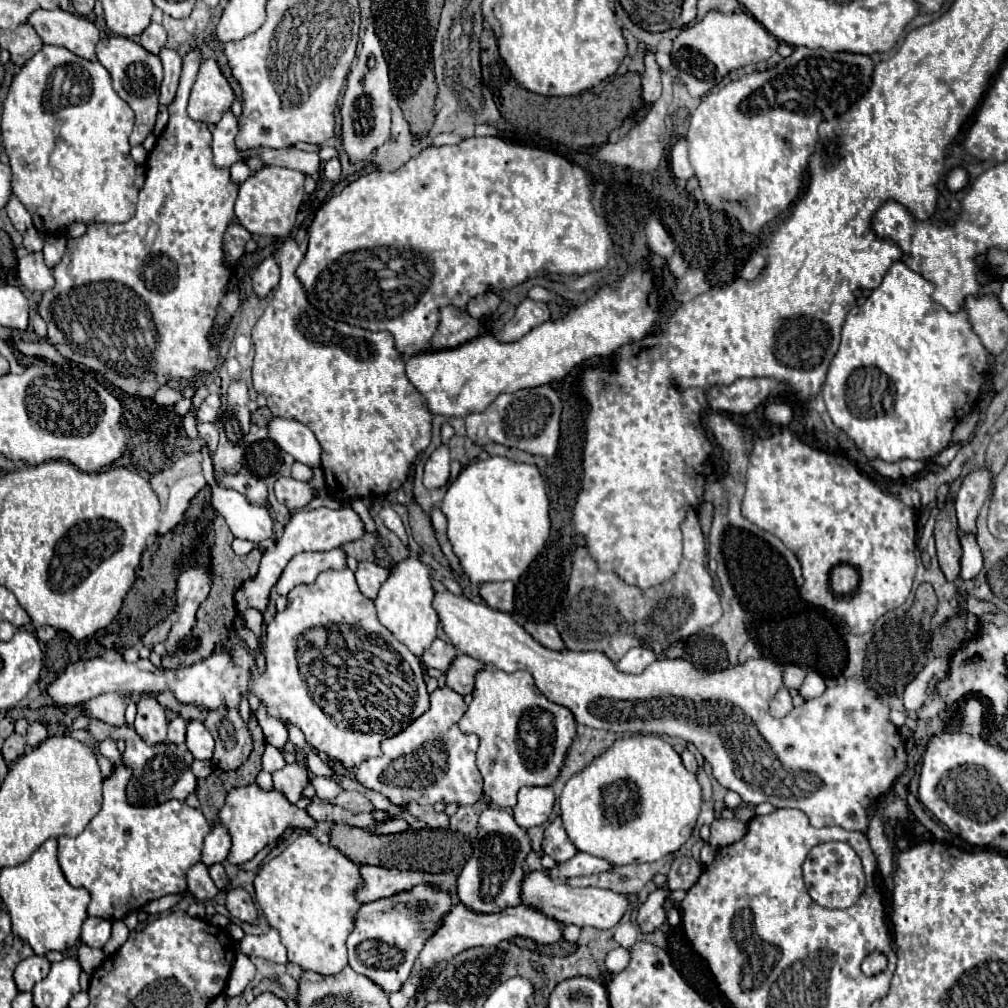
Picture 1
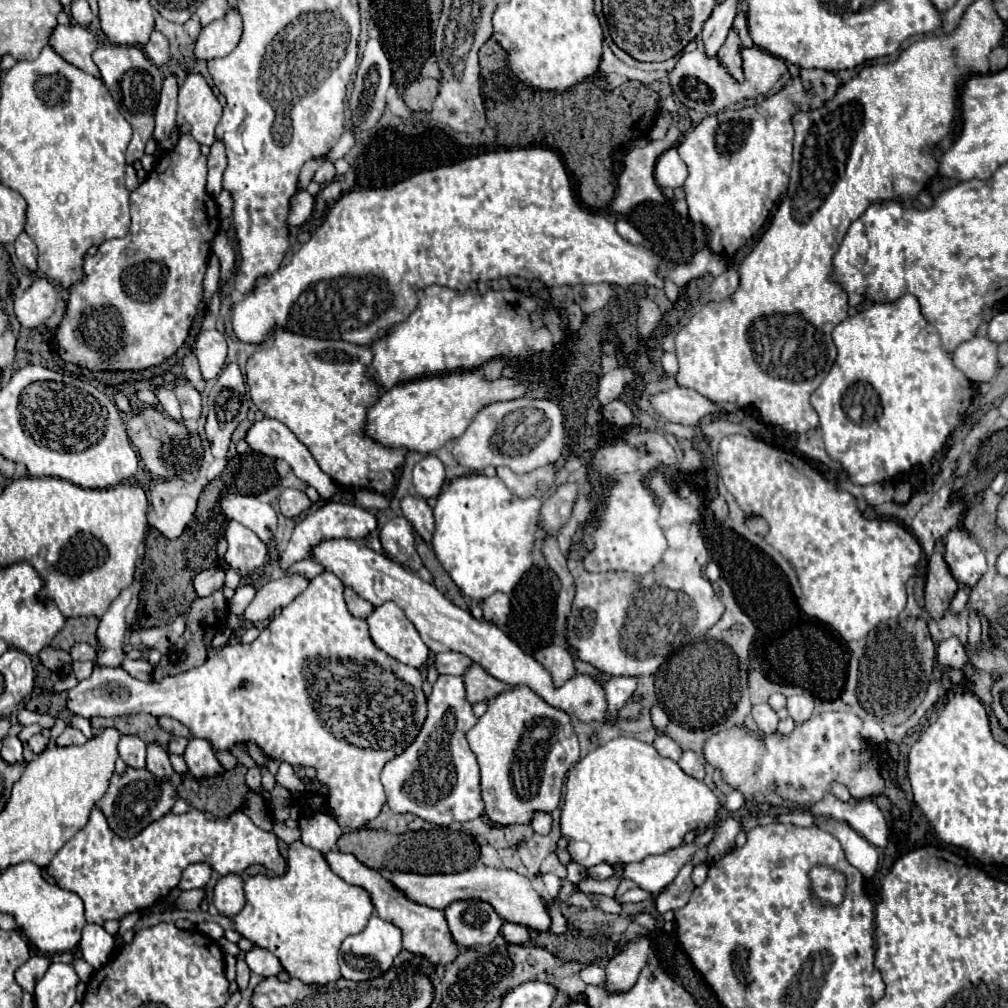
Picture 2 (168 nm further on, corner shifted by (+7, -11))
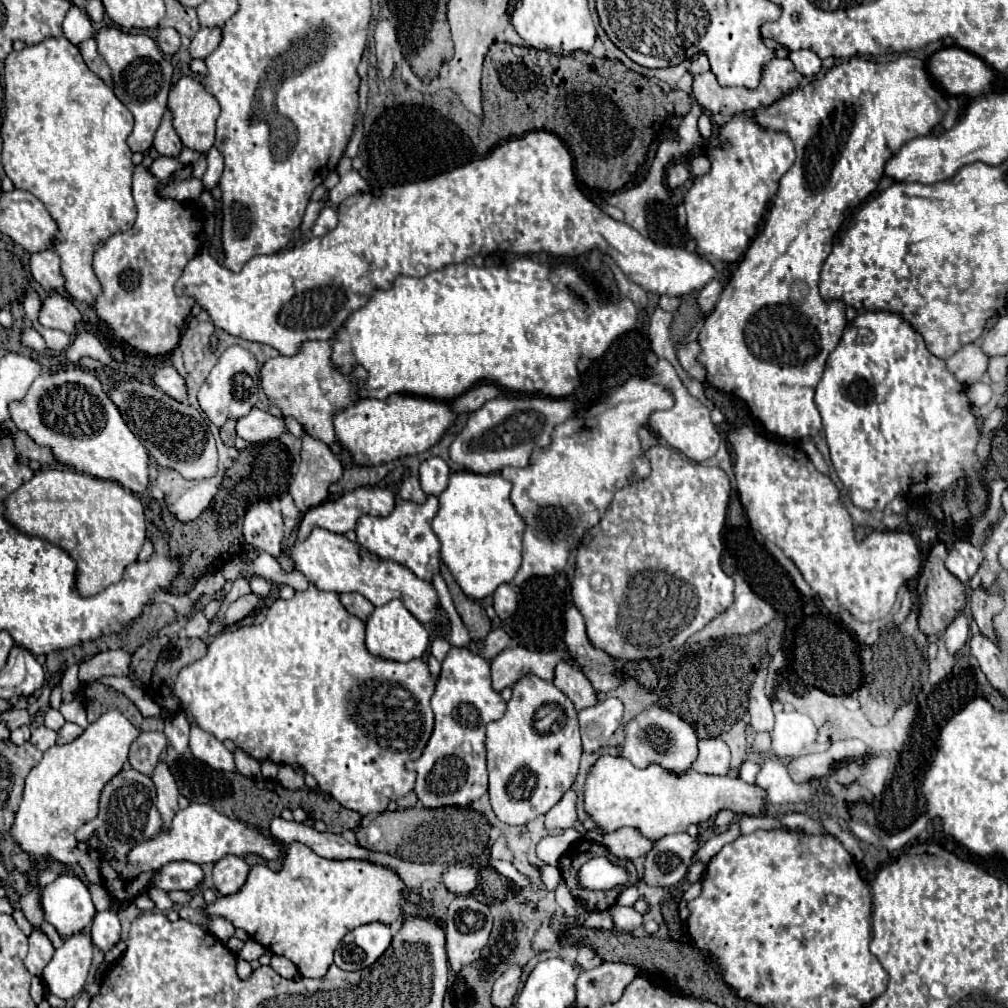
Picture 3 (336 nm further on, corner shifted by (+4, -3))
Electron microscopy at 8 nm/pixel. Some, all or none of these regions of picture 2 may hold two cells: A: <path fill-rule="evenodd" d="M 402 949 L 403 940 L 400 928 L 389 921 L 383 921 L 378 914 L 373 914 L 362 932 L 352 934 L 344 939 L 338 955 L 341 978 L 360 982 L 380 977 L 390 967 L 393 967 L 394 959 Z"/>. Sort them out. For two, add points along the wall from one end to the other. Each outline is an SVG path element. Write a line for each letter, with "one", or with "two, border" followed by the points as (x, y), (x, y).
A: one

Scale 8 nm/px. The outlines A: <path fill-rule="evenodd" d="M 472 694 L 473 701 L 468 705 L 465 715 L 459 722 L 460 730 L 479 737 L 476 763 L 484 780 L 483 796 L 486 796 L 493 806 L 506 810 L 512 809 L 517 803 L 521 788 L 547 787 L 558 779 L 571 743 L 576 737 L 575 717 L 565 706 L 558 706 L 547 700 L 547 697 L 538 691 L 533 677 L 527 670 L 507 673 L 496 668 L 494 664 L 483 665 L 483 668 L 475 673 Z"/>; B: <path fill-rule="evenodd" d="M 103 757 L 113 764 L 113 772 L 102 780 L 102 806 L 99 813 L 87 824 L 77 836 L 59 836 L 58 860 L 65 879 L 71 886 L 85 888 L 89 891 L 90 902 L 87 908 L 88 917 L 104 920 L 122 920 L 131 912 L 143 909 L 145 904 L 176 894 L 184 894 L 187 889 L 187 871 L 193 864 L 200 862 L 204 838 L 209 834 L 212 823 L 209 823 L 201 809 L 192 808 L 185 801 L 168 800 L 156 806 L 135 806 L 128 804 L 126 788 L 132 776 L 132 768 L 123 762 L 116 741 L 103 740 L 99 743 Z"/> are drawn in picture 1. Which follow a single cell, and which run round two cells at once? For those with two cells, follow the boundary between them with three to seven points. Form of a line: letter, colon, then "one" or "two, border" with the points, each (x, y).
A: one
B: one

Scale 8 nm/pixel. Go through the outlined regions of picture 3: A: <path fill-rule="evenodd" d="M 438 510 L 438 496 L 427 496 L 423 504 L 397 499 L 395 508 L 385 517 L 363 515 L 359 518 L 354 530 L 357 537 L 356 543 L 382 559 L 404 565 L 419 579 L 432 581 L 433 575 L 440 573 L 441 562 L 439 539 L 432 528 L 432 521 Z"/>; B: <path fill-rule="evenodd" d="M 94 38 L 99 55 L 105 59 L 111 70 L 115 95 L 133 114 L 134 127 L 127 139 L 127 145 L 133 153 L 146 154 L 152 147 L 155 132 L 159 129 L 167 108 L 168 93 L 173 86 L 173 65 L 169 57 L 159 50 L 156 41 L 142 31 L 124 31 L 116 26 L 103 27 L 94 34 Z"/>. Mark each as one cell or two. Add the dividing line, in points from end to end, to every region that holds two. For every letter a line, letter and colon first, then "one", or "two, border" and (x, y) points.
A: one
B: one

